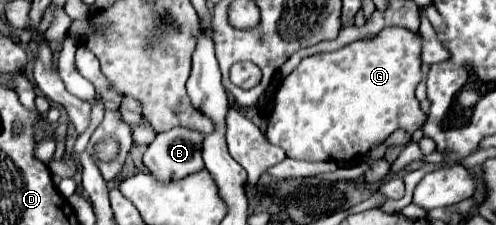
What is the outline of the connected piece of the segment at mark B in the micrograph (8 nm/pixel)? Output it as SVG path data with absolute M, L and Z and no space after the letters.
M175 128L169 132L161 132L147 146L143 154L143 164L149 174L163 184L171 180L181 180L187 174L203 168L201 140L203 134L193 130Z

